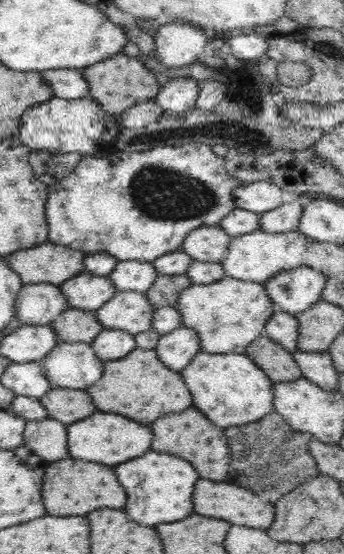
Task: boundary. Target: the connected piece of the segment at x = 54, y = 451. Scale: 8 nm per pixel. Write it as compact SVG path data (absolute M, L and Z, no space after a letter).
M49 418L27 421L22 445L48 463L70 456L66 425Z

